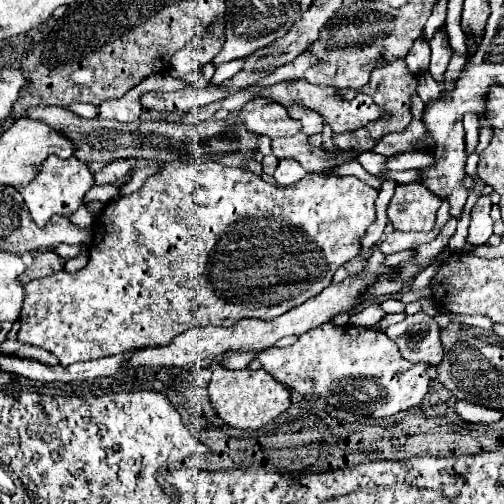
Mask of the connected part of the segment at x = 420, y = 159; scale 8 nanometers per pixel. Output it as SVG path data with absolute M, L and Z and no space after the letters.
M407 152L391 157L386 163L386 169L390 171L422 170L422 168L428 168L432 164L434 164L432 152Z

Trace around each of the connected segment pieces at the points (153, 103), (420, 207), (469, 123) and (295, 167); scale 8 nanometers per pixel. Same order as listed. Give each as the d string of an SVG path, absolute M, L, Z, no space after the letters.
M206 86L206 88L184 88L178 92L146 92L140 98L142 108L152 110L180 110L190 112L192 108L224 100L228 94L220 86Z
M422 182L398 184L388 204L388 220L402 232L430 232L442 200Z
M466 114L464 116L464 130L466 130L466 152L474 152L478 144L478 118L476 114Z
M282 158L276 172L274 172L274 180L280 186L288 186L288 184L296 184L304 174L306 174L306 170L296 160Z

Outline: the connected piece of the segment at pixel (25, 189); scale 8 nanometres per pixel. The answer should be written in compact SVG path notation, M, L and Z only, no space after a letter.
M48 156L40 168L38 168L38 174L34 176L32 182L24 184L18 188L18 192L24 196L24 202L26 206L30 208L30 214L32 214L32 220L38 224L38 226L44 226L46 220L54 214L72 214L76 212L82 202L84 202L84 196L86 192L94 186L94 174L90 172L88 164L78 160L78 158L58 158L58 156Z

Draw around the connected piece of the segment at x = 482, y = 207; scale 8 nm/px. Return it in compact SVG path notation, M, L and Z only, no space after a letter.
M480 196L470 212L470 226L468 226L468 244L486 244L492 236L492 222L490 222L490 196Z

